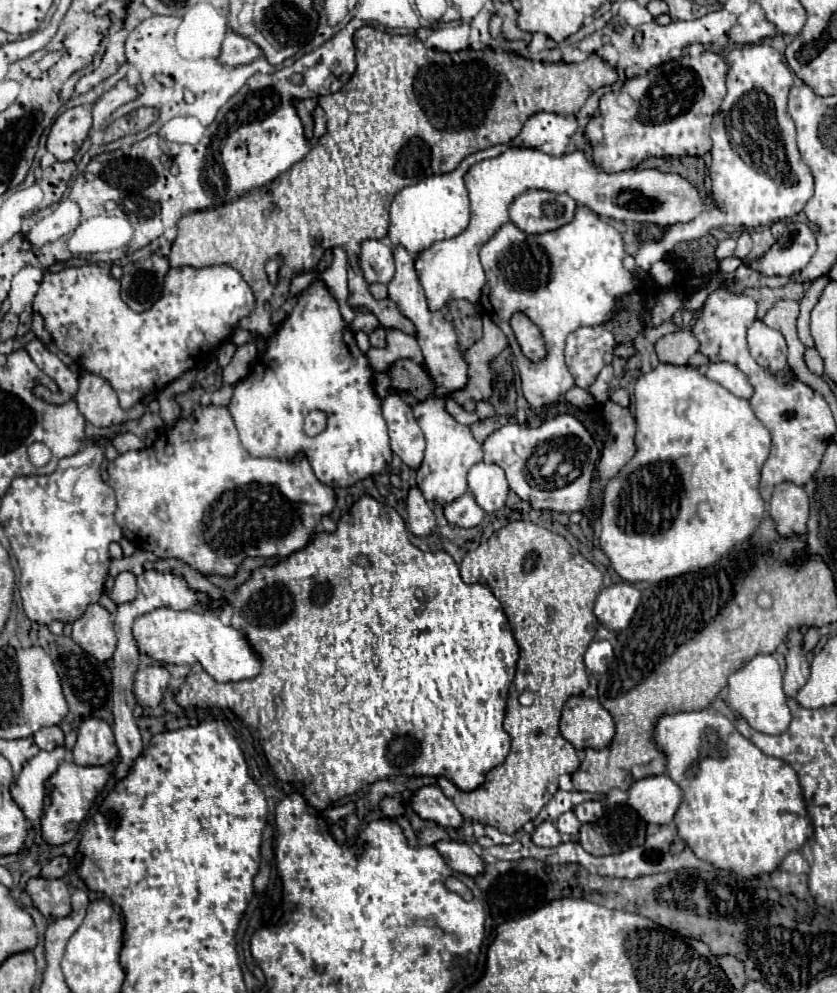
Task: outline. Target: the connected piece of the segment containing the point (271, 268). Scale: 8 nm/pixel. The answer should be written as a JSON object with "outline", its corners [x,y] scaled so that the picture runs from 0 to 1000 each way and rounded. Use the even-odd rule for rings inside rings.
{"outline":[[[330,257],[330,259],[325,259],[325,261],[320,261],[320,263],[318,263],[315,271],[318,271],[320,283],[323,283],[325,287],[330,287],[330,285],[332,285],[332,275],[335,275],[335,269],[337,269],[337,267],[339,267],[339,261],[337,261],[335,257]]]}

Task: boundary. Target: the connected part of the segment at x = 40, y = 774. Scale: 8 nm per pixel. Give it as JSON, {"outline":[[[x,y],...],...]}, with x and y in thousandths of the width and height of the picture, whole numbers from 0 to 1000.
{"outline":[[[67,752],[65,756],[48,756],[26,772],[26,778],[14,789],[12,799],[17,809],[26,813],[26,819],[33,827],[45,827],[53,813],[53,801],[55,801],[55,787],[67,776],[67,772],[79,764],[79,754]]]}

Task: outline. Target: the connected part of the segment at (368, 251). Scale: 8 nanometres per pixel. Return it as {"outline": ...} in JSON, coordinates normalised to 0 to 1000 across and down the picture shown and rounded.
{"outline":[[[435,243],[430,267],[440,285],[464,285],[471,279],[468,251],[454,243]]]}

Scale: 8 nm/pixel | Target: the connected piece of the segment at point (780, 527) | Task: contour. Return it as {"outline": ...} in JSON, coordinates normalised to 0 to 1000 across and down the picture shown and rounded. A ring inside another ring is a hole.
{"outline":[[[932,486],[925,490],[918,521],[925,525],[927,535],[937,541],[961,541],[965,525],[965,498],[961,490],[949,486]]]}

